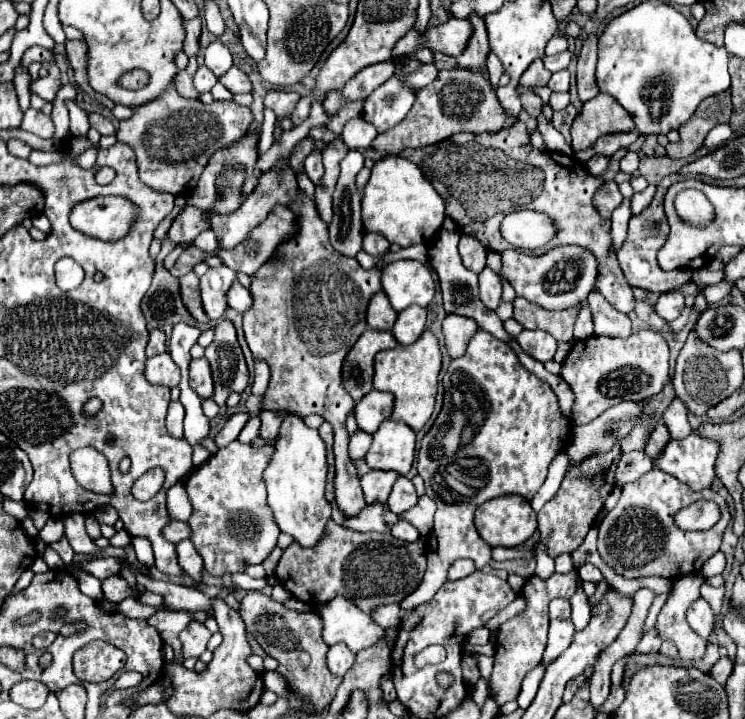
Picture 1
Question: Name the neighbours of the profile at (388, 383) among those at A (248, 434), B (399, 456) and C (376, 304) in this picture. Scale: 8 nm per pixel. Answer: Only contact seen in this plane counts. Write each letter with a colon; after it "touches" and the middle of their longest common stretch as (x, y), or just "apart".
A: apart
B: touches (404, 423)
C: apart

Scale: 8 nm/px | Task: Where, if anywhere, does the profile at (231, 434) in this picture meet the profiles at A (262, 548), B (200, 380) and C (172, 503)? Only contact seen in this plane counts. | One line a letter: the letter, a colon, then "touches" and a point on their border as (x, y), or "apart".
A: touches (228, 444)
B: apart
C: apart

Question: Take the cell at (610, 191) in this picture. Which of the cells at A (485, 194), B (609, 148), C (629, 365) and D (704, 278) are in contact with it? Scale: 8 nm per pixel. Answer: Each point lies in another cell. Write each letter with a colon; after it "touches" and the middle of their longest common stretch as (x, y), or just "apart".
A: touches (596, 207)
B: apart
C: apart
D: apart

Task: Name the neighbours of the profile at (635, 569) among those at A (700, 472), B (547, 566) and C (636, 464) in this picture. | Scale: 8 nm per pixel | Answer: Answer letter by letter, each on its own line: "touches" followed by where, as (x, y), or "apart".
A: touches (680, 480)
B: apart
C: touches (638, 478)

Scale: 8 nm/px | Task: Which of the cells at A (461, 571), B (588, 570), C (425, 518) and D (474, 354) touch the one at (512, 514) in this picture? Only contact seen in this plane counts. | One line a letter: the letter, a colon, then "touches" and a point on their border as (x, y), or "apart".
A: apart
B: apart
C: apart
D: touches (487, 501)

